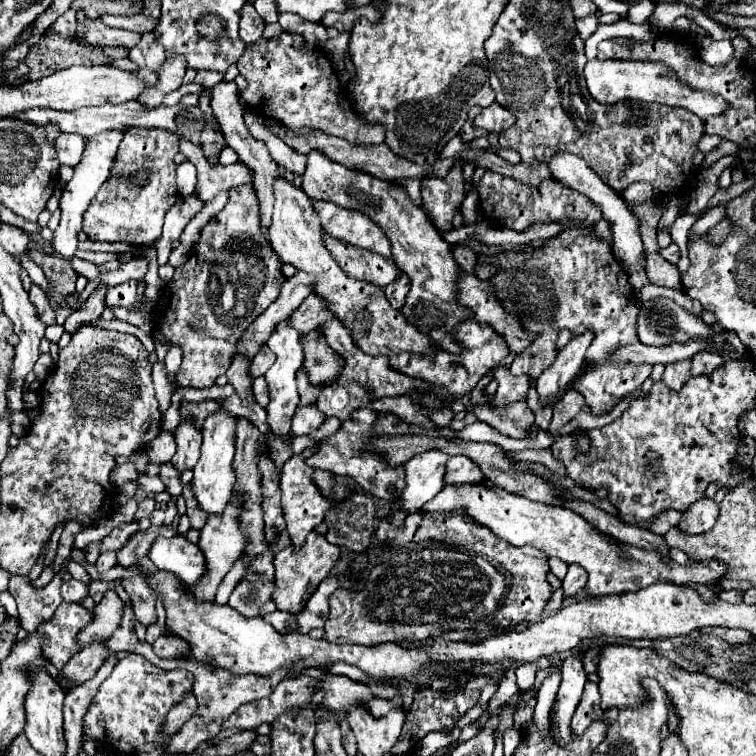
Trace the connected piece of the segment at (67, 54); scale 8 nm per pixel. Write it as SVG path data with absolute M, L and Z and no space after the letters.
M49 28L45 34L43 34L43 38L35 44L35 46L31 46L31 54L27 54L27 58L25 58L25 64L29 66L29 72L31 74L27 74L25 78L19 78L13 86L21 86L21 84L25 84L25 82L29 82L29 80L41 80L41 78L45 78L45 76L51 76L53 72L57 72L57 70L63 70L63 68L69 68L69 66L73 66L73 64L85 64L85 66L95 66L95 64L111 64L111 60L115 60L115 58L127 58L129 56L129 50L127 48L109 48L109 46L99 46L97 50L89 50L87 46L83 46L81 42L79 42L79 38L63 38L63 36L59 36L53 28Z

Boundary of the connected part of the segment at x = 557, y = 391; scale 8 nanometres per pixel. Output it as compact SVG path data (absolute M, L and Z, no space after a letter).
M591 330L575 336L557 354L557 360L535 380L537 392L541 398L547 398L547 396L555 396L557 400L561 398L561 392L567 388L567 382L579 372L579 368L585 360L585 350L589 348L593 336L595 334Z

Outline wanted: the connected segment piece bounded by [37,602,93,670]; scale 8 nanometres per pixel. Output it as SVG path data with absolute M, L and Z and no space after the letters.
M63 602L55 612L55 618L39 626L37 632L43 636L43 656L55 668L61 670L69 658L81 650L81 646L75 642L75 636L83 626L87 626L87 622L91 622L91 618L93 614L89 614L85 608Z

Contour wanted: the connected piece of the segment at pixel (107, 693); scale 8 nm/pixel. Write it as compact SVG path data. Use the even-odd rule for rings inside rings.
M129 654L119 660L111 672L111 676L99 686L97 696L93 698L87 714L85 714L85 734L91 734L105 748L125 754L147 754L157 746L163 746L163 738L159 730L169 714L175 708L183 694L191 692L193 678L187 670L161 670L153 666L139 654Z

